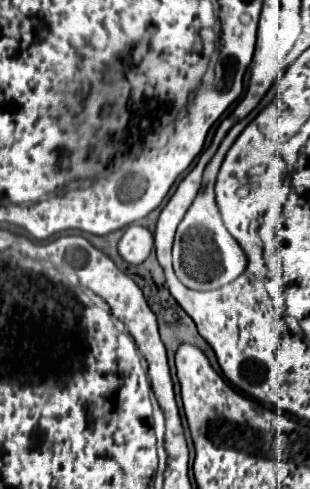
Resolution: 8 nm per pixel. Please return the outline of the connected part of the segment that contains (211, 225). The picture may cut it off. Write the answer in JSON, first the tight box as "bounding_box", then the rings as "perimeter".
{"bounding_box":[172,158,246,290],"perimeter":[[[216,158],[208,164],[204,170],[204,180],[202,188],[188,208],[186,216],[178,224],[176,230],[176,240],[172,248],[172,258],[174,258],[174,272],[180,278],[180,282],[192,290],[214,290],[220,288],[234,278],[238,278],[244,268],[246,268],[246,256],[238,242],[230,236],[230,232],[224,228],[220,220],[220,212],[214,200],[214,180],[216,180]]]}

